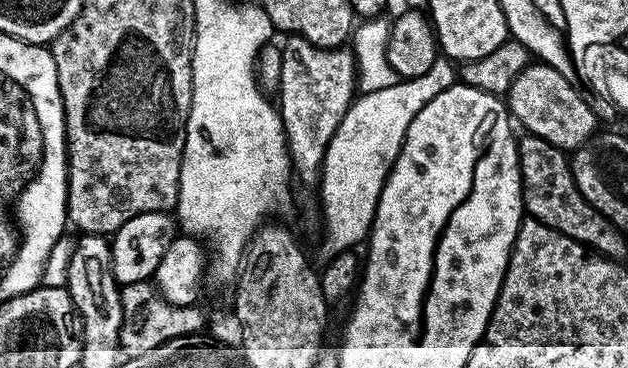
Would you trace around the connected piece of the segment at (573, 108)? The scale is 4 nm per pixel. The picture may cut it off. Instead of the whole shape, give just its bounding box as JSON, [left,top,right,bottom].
[506,61,598,153]

